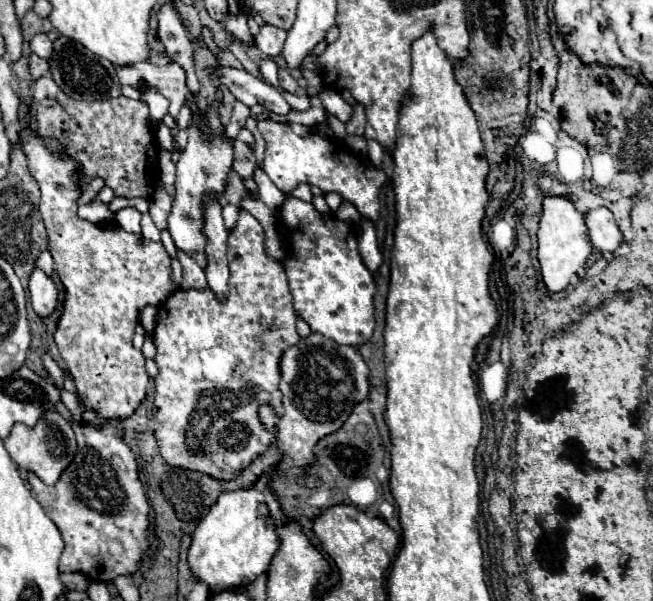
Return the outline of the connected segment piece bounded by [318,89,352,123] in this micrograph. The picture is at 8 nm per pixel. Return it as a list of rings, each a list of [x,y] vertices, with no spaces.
[[[324,89],[324,91],[320,91],[318,93],[318,99],[320,99],[320,103],[330,111],[330,113],[334,113],[340,121],[348,121],[348,115],[352,115],[352,107],[344,101],[344,97],[338,93],[338,91],[334,91],[334,89]]]

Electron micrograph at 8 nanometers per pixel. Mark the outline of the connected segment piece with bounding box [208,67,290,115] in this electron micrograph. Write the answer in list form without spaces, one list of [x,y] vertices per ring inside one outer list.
[[[218,67],[218,69],[208,69],[208,75],[226,85],[234,93],[234,97],[248,107],[262,105],[264,109],[270,109],[280,115],[288,115],[290,111],[290,105],[272,85],[266,85],[264,81],[246,71],[238,71],[232,67]]]

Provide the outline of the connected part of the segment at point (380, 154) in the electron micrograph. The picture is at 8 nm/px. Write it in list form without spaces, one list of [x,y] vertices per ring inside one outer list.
[[[367,140],[367,147],[371,164],[376,168],[382,168],[384,161],[386,161],[386,153],[384,153],[382,145],[376,143],[375,140]]]

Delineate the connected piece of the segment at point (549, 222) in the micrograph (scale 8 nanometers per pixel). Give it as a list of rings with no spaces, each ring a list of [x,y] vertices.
[[[546,197],[542,203],[542,217],[538,229],[538,261],[542,281],[548,291],[558,293],[570,285],[570,279],[584,267],[592,255],[592,245],[588,243],[588,233],[584,227],[584,215],[574,209],[574,205],[564,197]]]

